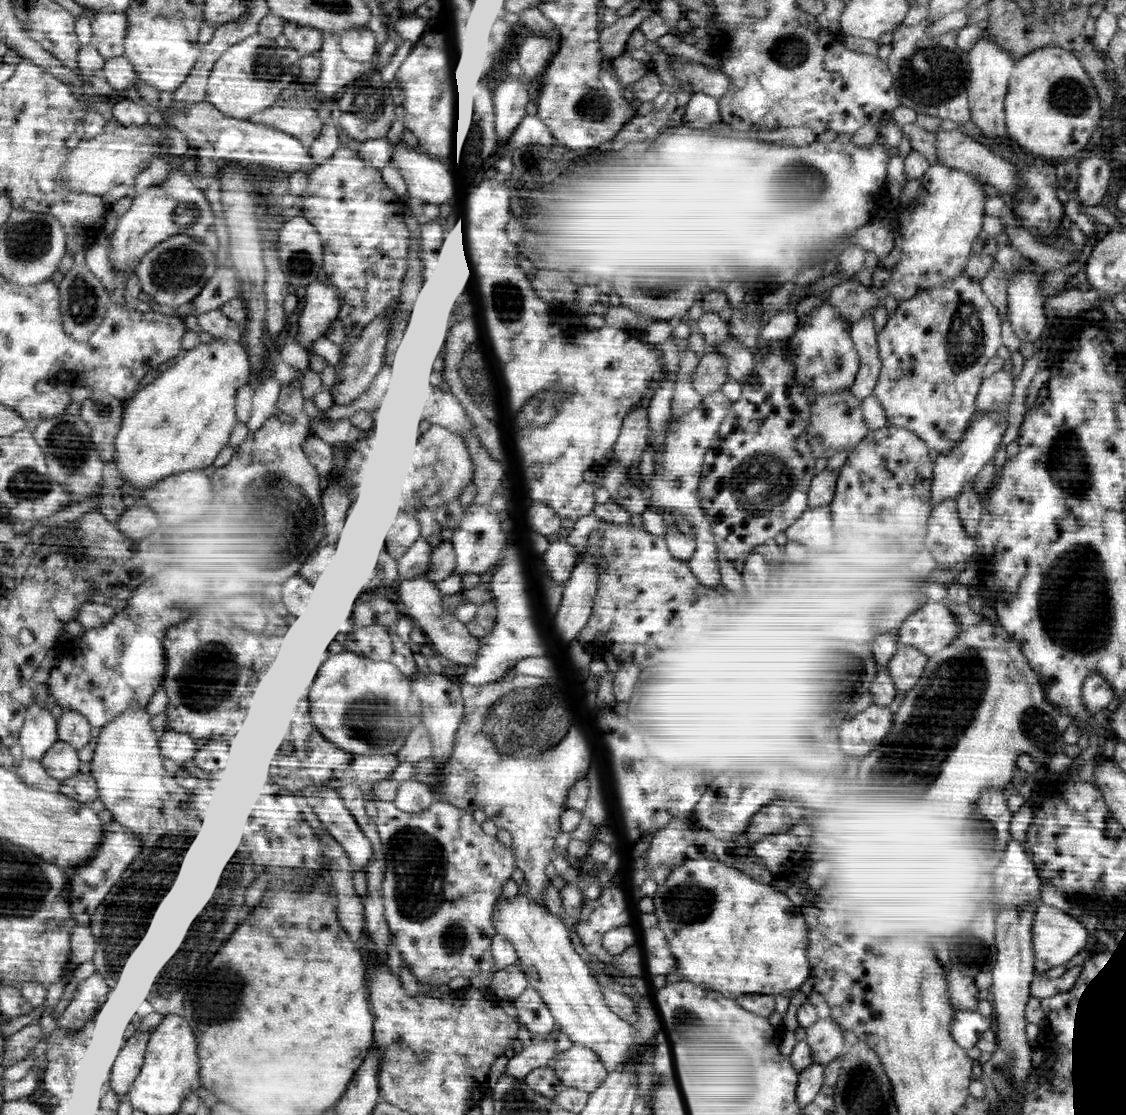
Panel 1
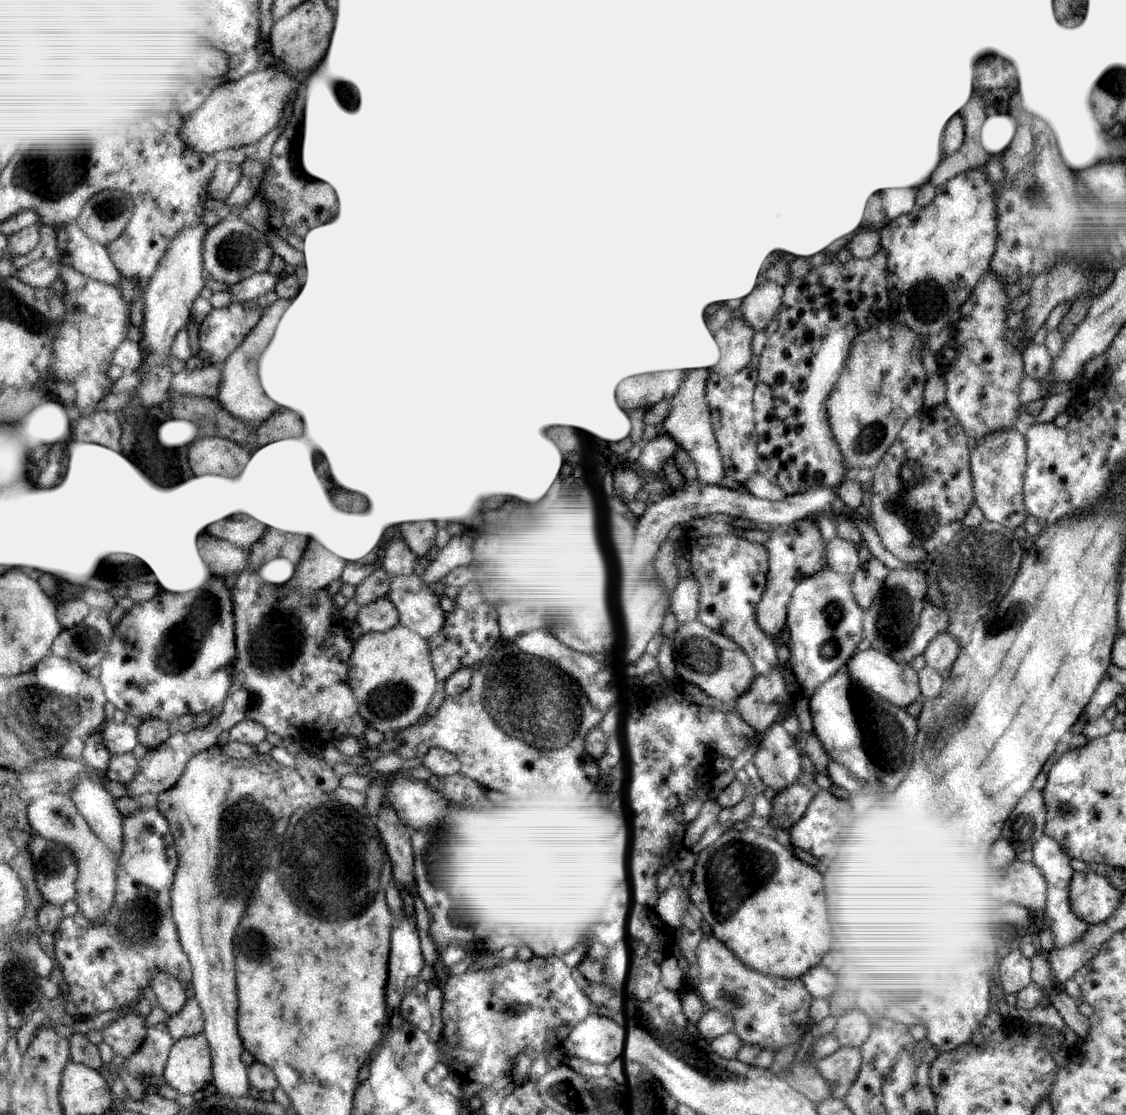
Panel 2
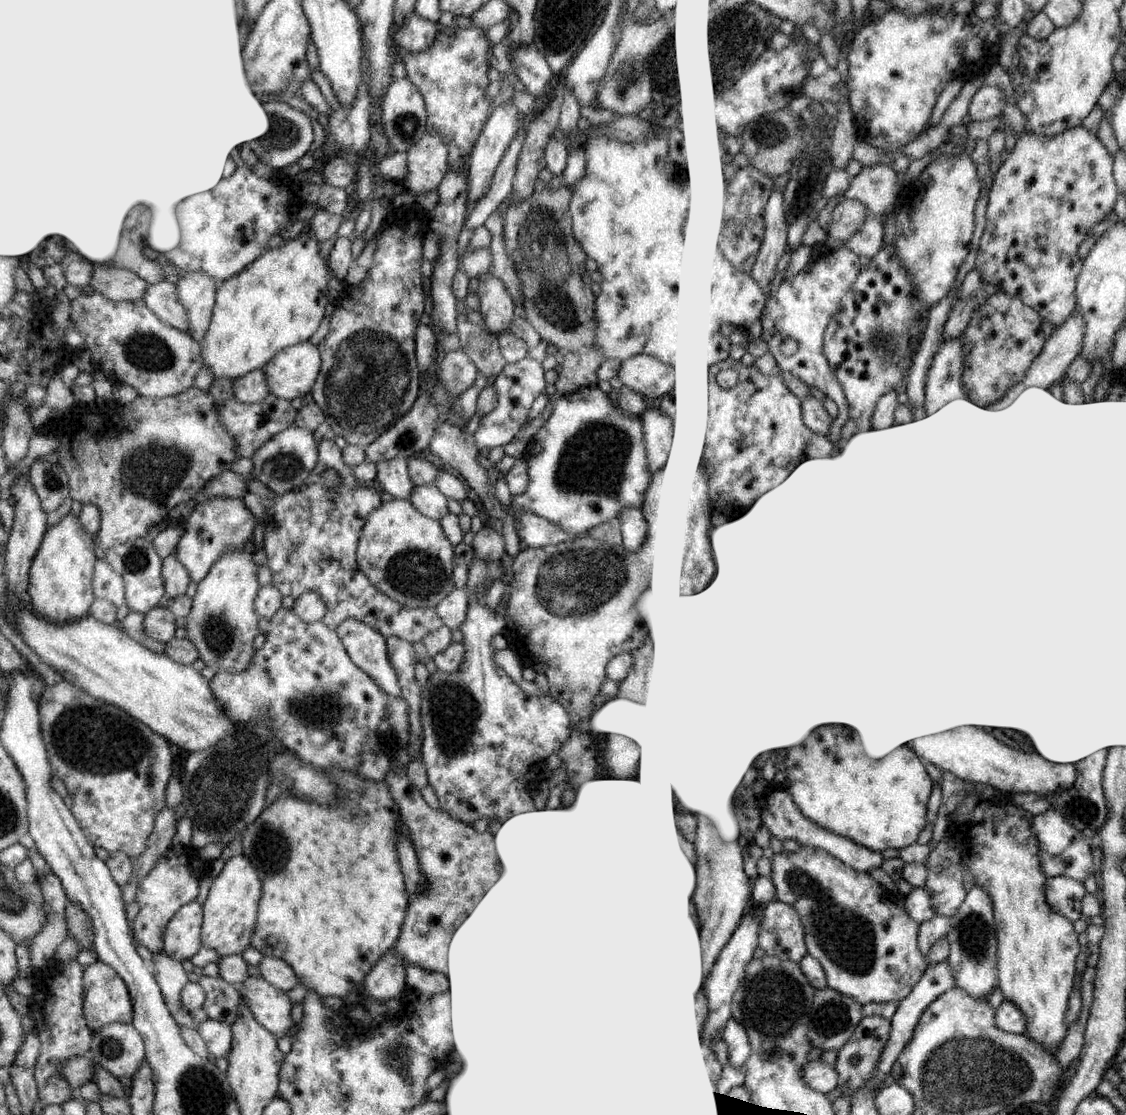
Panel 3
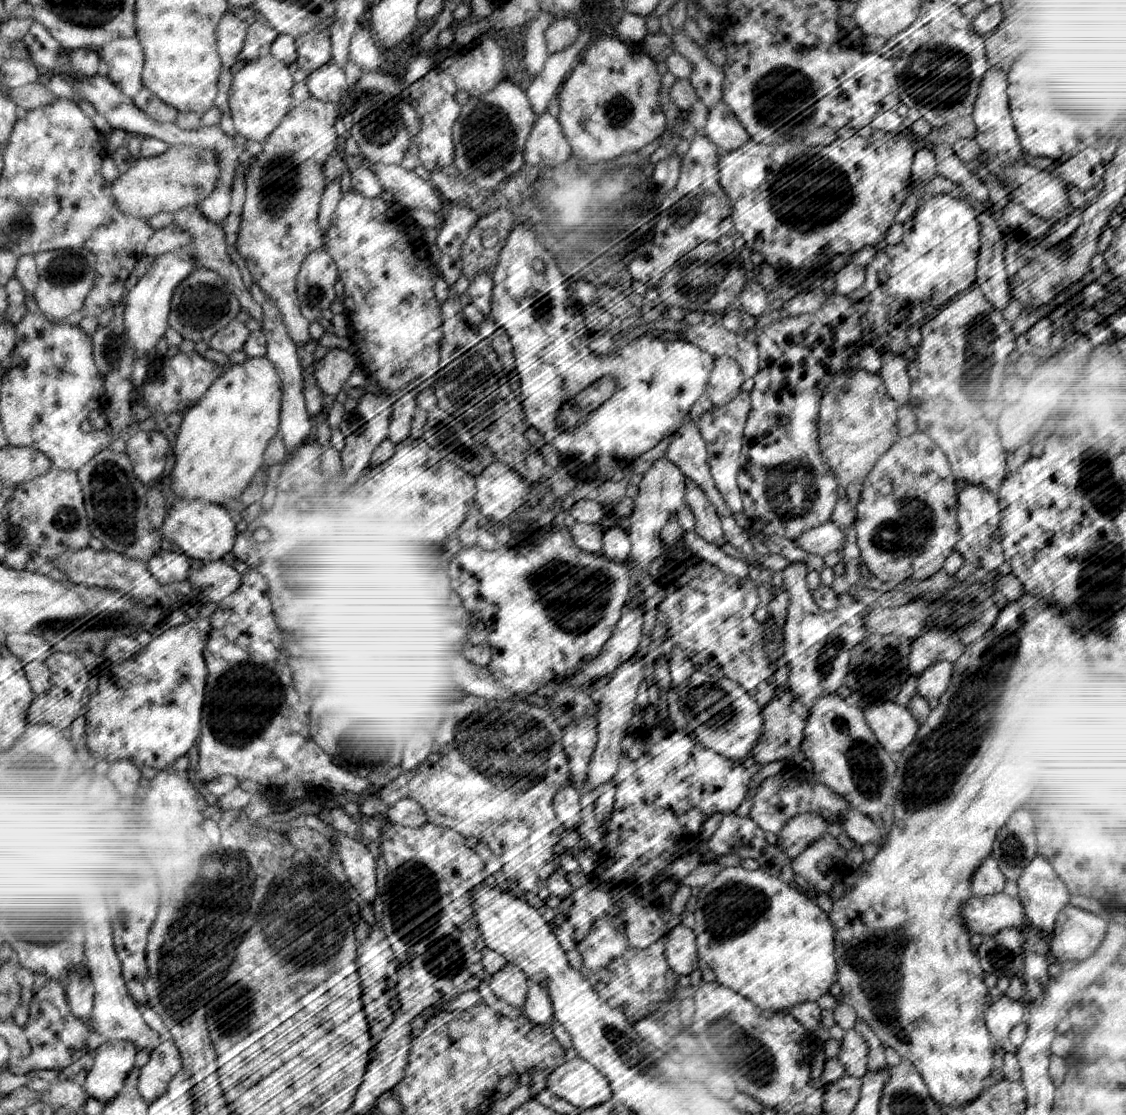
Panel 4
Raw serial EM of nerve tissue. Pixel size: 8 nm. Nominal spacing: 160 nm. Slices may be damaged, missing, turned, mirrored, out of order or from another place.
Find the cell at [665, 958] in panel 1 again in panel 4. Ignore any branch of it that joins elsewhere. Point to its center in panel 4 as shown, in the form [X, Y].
[683, 955]

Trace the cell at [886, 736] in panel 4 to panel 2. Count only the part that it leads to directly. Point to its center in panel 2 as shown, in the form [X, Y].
[898, 683]

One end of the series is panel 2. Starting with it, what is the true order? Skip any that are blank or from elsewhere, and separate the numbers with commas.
2, 4, 1, 3

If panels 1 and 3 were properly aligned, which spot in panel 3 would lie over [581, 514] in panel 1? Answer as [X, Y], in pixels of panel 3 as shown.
[714, 372]

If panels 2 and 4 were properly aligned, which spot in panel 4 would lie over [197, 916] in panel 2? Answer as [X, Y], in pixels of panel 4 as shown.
[173, 980]

